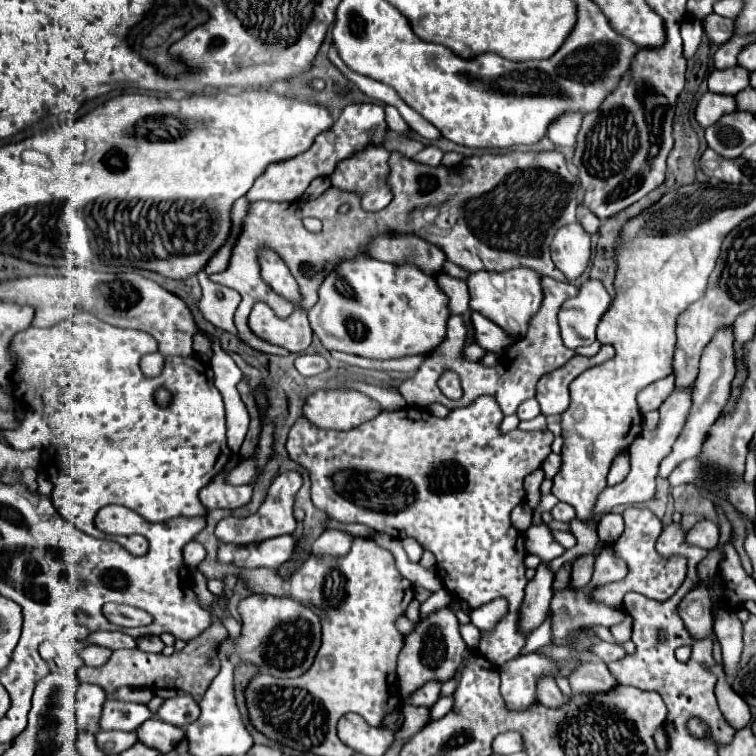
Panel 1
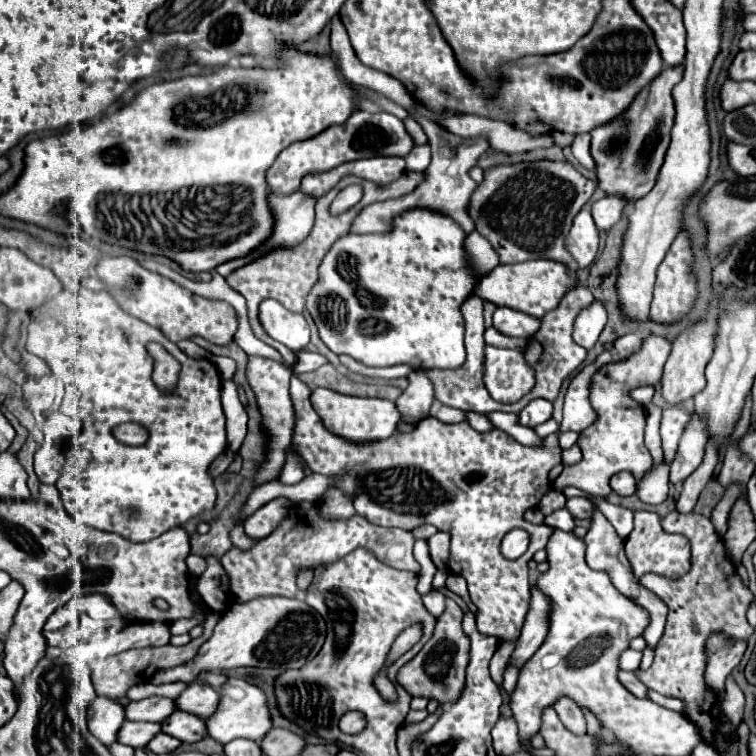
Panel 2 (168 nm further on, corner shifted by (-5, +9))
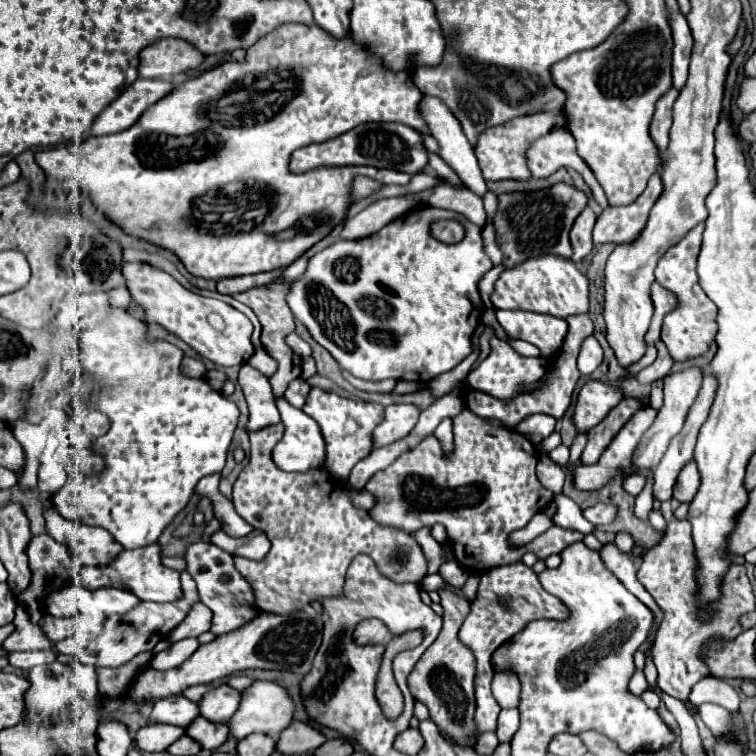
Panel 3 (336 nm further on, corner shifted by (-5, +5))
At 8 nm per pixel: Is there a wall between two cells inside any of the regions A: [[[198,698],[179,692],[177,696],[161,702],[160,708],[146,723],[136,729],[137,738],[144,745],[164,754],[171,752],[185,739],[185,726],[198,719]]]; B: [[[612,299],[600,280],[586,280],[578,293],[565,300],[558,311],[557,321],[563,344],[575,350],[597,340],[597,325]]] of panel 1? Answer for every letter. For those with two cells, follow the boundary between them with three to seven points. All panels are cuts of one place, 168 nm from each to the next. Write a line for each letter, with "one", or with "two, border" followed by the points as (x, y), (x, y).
A: two, border (153, 716), (168, 723), (183, 728)
B: one

